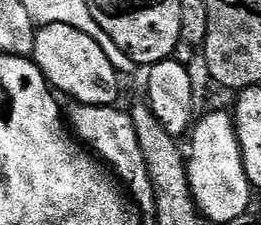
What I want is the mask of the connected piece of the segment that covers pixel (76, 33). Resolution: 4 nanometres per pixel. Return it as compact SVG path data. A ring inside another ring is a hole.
M72 25L39 26L34 37L33 61L42 70L42 76L55 92L63 91L71 95L75 104L84 106L113 107L118 99L118 79L120 72L104 57L104 49L88 37L88 33L80 33L80 29L72 29Z

